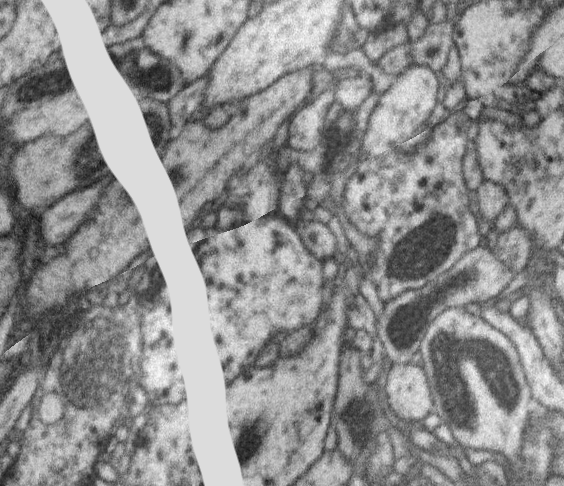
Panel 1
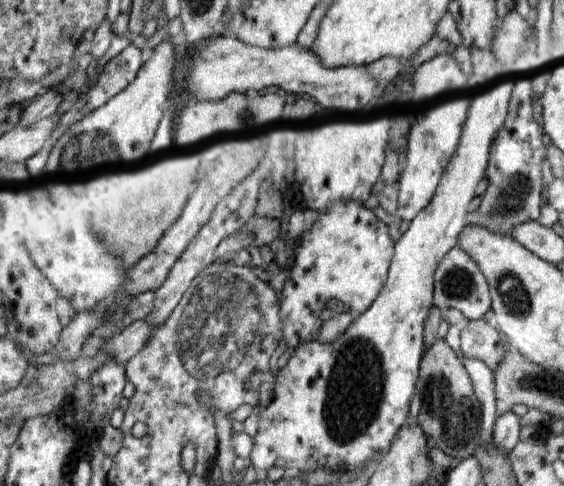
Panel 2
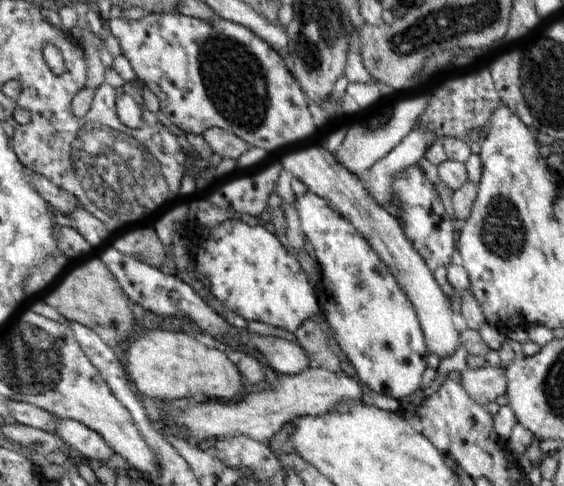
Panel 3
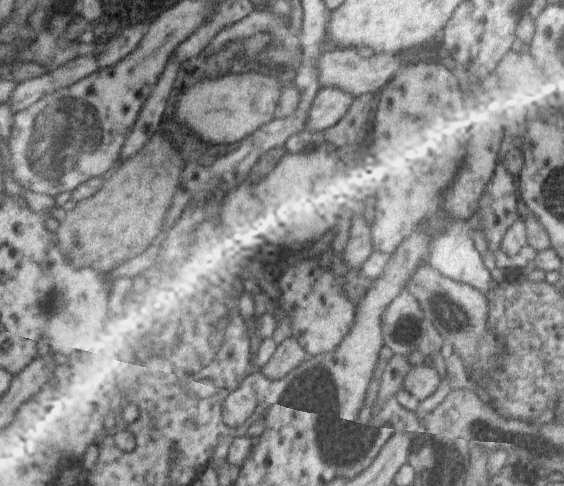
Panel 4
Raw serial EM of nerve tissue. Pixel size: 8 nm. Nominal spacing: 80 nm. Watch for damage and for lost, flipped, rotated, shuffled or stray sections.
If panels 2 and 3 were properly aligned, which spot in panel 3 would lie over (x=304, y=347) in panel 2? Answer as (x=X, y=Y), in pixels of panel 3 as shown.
(x=188, y=131)

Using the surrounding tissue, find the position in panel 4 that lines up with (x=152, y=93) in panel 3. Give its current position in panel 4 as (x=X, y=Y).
(x=258, y=421)

